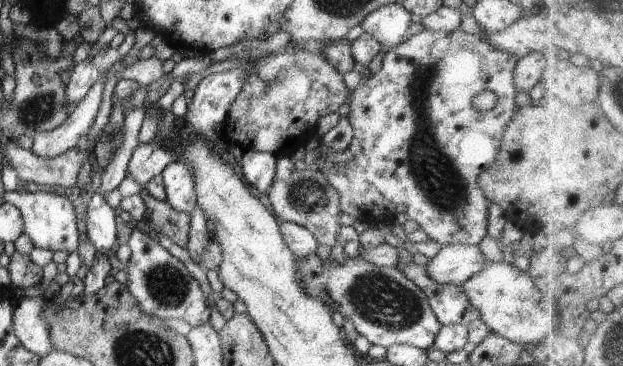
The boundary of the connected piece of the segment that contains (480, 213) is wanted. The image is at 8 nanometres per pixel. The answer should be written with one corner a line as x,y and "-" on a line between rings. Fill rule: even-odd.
415,28
401,44
394,46
389,52
385,52
381,69
375,74
368,74
367,77
363,77
359,85
348,95
349,113
347,118
354,130
351,144
344,151
336,153
326,153
325,149
320,148
314,150
314,154
316,155
314,167
325,175
328,183
337,191
340,198
339,208
341,212
371,225
376,225
380,221
390,223
396,214
405,212
408,218
415,220
419,224
429,239
436,240
442,245
457,243
479,245
481,240
488,235
487,217
490,201
487,200
487,197
479,188
478,176
484,168
490,167
495,162
502,145
501,141
505,127
518,109
516,103
518,90
514,85
514,68
518,62
518,56
496,49
491,43
484,41
479,36
464,33
461,29
449,32
431,32
427,29
-
480,90
490,90
498,96
497,104
493,110
480,113
472,107
473,97

